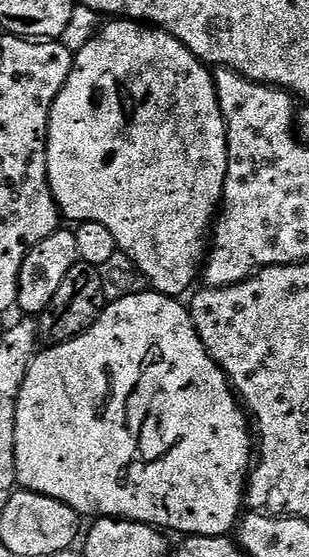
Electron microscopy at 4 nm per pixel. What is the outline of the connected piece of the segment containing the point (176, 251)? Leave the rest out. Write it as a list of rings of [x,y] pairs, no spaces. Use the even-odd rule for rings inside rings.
[[[129,19],[111,20],[103,24],[97,35],[79,53],[74,54],[72,71],[50,112],[46,154],[50,190],[58,205],[59,214],[65,220],[67,217],[74,221],[70,223],[104,223],[104,227],[108,227],[108,231],[116,239],[119,252],[127,254],[140,267],[151,288],[170,297],[143,295],[111,301],[102,310],[96,323],[88,327],[88,331],[70,341],[51,344],[46,347],[50,349],[43,348],[35,356],[28,367],[28,375],[22,384],[16,407],[16,471],[19,486],[31,493],[56,499],[72,507],[83,518],[120,517],[124,521],[139,521],[145,525],[153,525],[159,531],[182,533],[178,535],[186,537],[225,537],[233,534],[244,509],[246,483],[252,468],[252,425],[226,372],[212,359],[212,355],[208,355],[194,326],[194,320],[190,317],[189,308],[174,298],[189,289],[197,269],[199,272],[206,249],[206,238],[222,200],[224,179],[228,171],[230,152],[226,142],[226,124],[220,111],[213,72],[172,34],[149,23]]]

